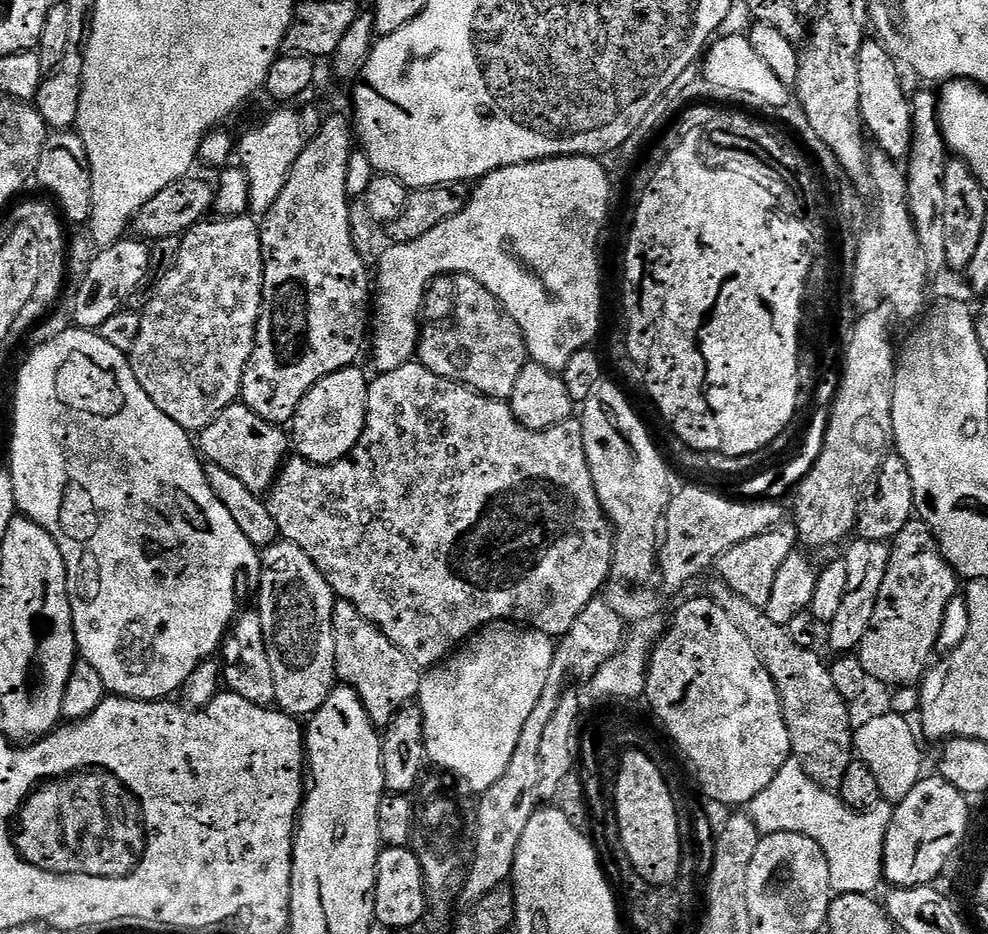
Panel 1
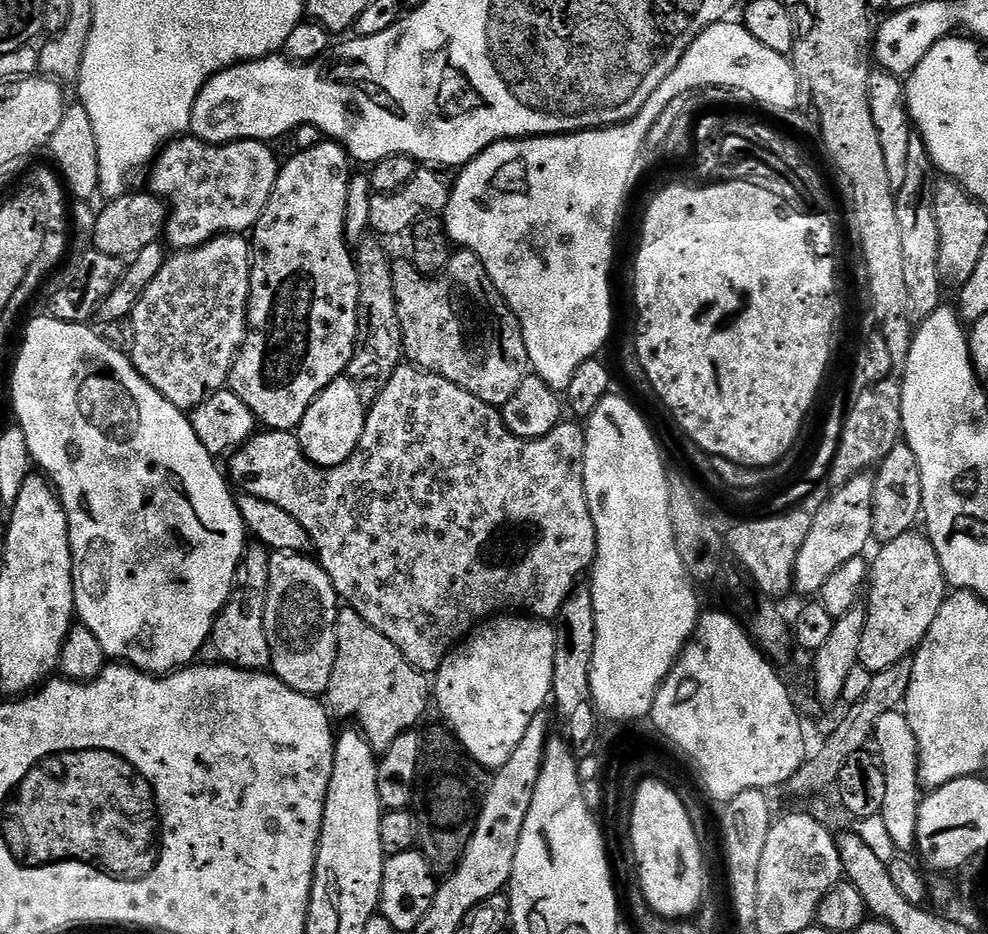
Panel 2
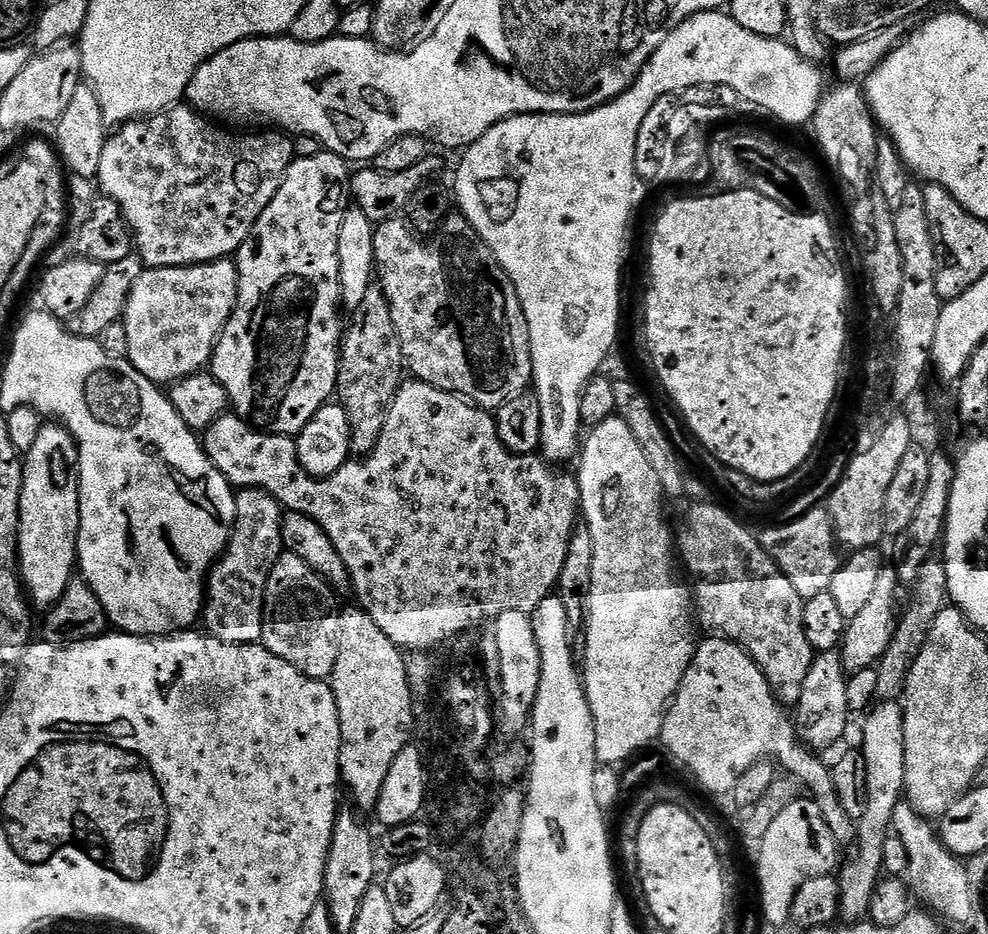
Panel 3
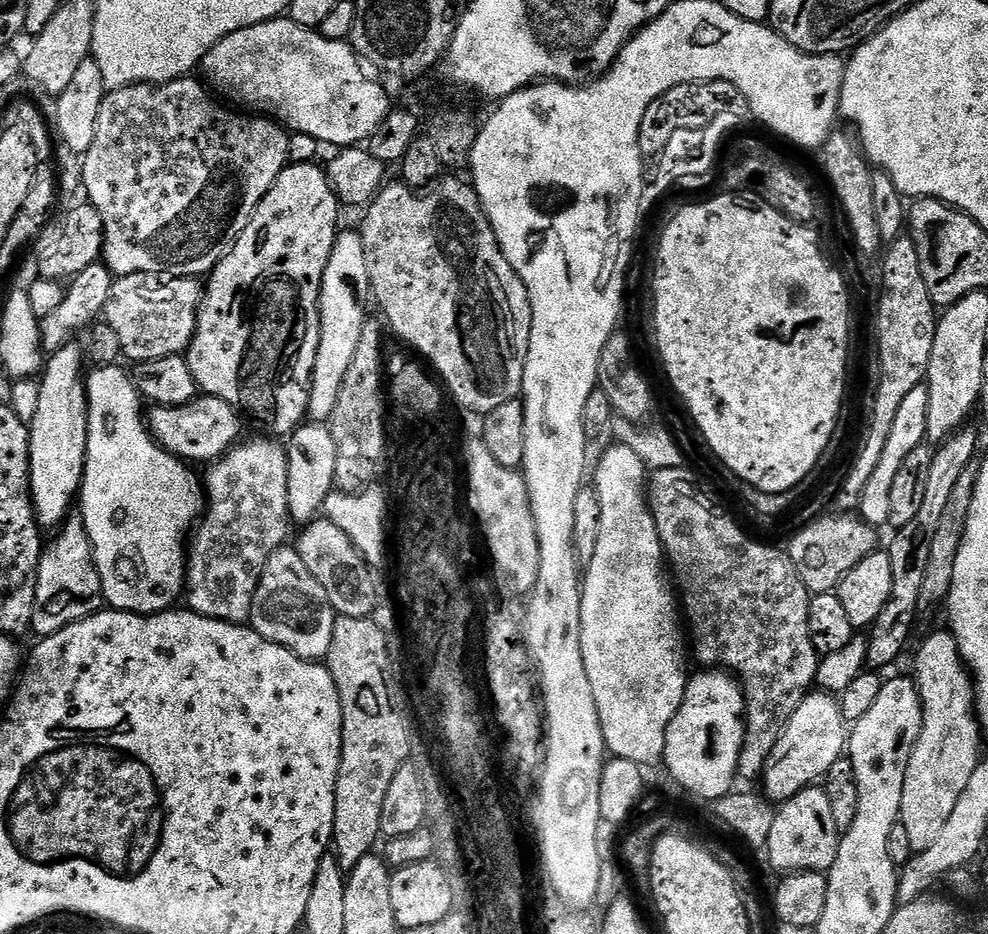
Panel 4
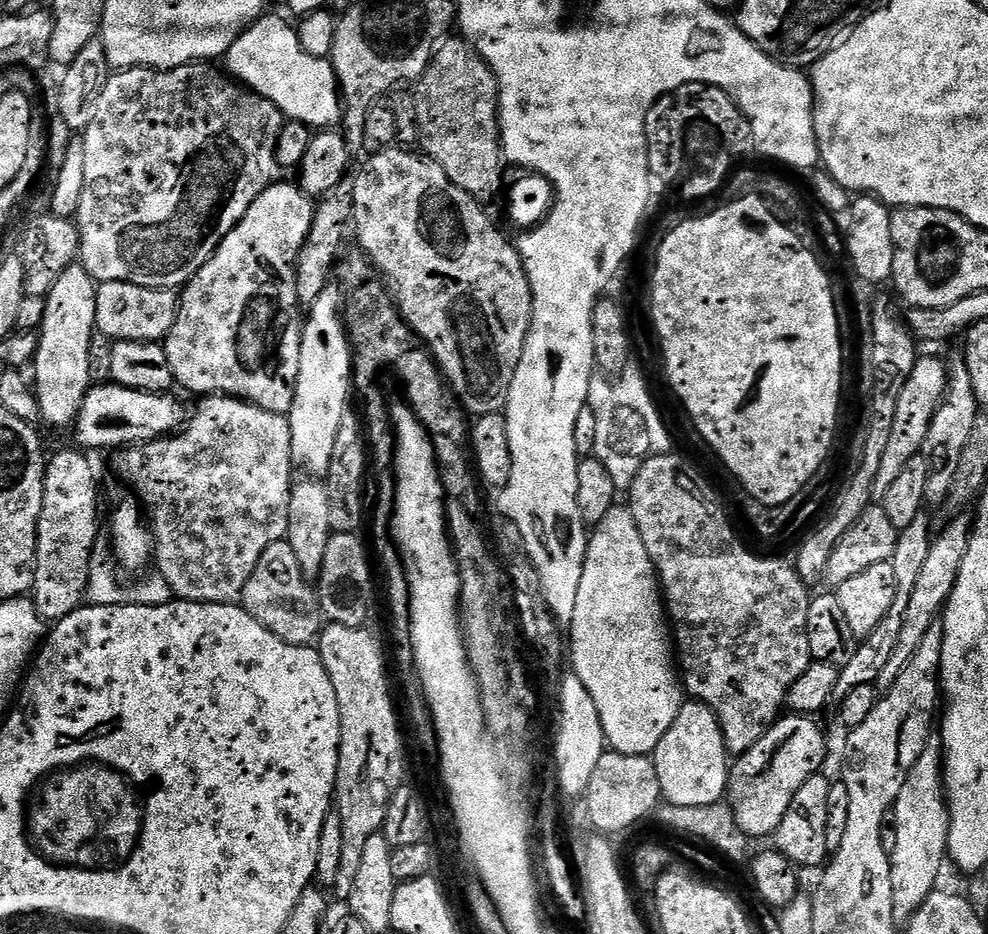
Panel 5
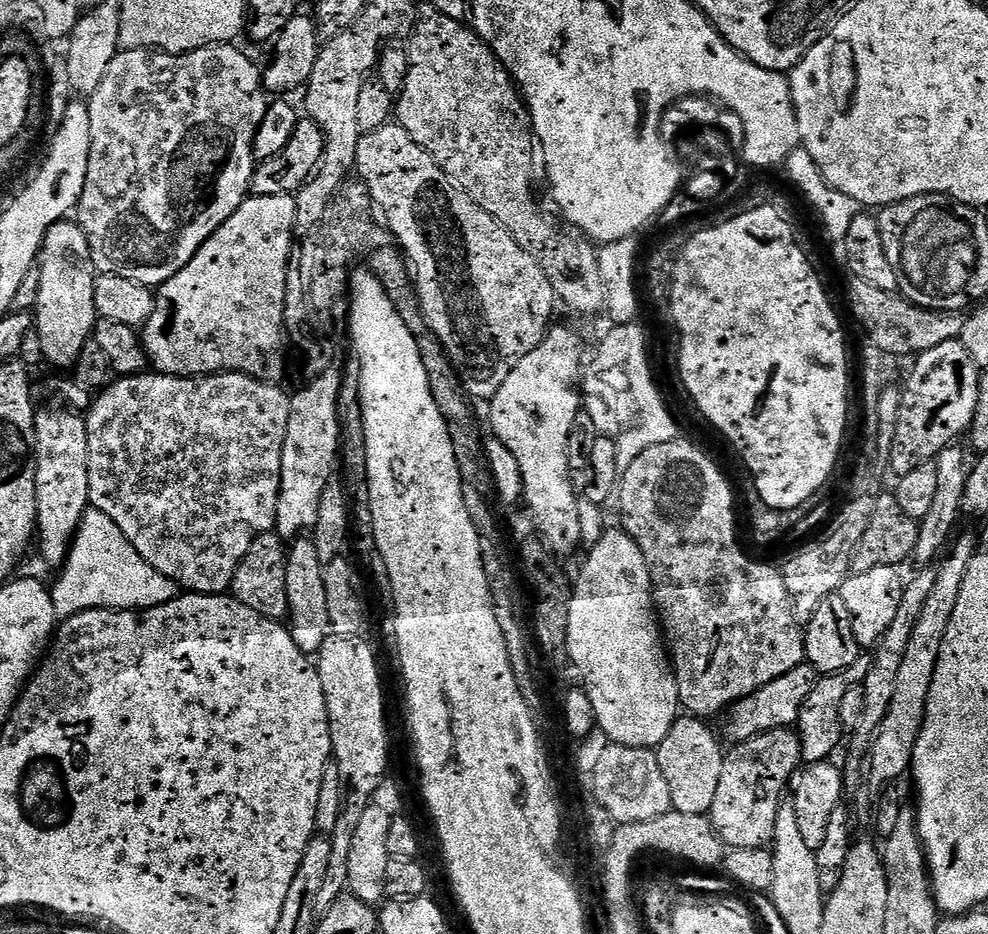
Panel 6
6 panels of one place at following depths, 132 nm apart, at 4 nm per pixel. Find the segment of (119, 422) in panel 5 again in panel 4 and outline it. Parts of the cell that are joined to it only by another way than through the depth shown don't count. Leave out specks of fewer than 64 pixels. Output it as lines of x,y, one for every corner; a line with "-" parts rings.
200,394
188,404
156,406
152,410
150,432
156,443
165,452
185,462
193,462
192,460
215,462
236,447
241,439
242,420
232,420
232,414
237,409
220,397

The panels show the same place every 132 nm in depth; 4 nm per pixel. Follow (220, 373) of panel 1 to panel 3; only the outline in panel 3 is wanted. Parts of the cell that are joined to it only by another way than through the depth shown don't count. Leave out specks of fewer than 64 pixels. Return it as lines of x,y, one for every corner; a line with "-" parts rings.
231,259
187,268
145,267
124,304
127,361
157,386
171,386
209,367
212,350
236,305
236,265

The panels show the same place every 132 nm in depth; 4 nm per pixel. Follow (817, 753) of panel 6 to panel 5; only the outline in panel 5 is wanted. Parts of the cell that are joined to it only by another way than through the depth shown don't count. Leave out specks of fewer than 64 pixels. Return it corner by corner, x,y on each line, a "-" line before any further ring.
924,536
918,537
917,540
897,539
896,549
890,561
894,566
894,578
898,581
894,606
890,606
890,614
886,614
886,618
882,618
882,622
878,622
878,626
874,626
872,635
863,637
857,643
850,662
843,664
837,671
836,685
832,691
833,697
843,698
845,694
858,686
875,684
878,674
882,674
886,662
890,659
890,653
894,651
898,637
902,634
902,614
906,614
908,595
910,590
914,590
914,582
918,582
918,574
922,571
922,565
926,562
929,543
929,537
926,538

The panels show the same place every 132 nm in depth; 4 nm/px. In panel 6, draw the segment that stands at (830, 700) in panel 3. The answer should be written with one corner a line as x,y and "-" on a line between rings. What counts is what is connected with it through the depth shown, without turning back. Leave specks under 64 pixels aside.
792,728
770,730
727,749
710,819
729,849
763,848
773,843
775,819
786,800
784,791
789,791
801,764
800,738

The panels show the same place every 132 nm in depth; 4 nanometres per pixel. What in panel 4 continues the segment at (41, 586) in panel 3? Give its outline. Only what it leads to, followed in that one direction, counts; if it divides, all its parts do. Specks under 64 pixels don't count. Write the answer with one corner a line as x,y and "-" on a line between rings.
73,346
60,348
47,357
39,377
40,397
38,408
30,423
28,437
28,465
30,466
30,491
32,506
41,529
56,528
64,520
68,507
73,507
74,497
84,483
84,463
88,457
88,394
86,380
80,376
80,352

